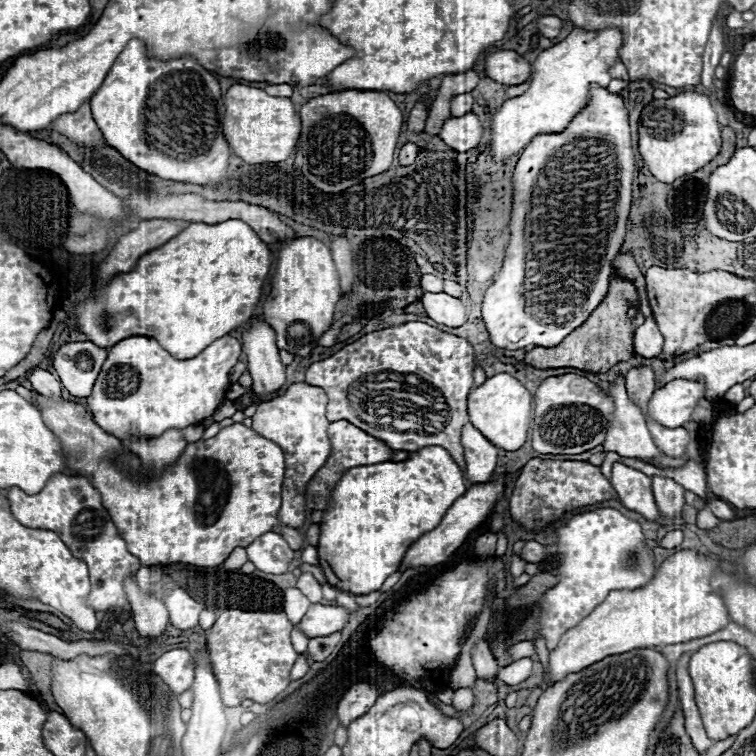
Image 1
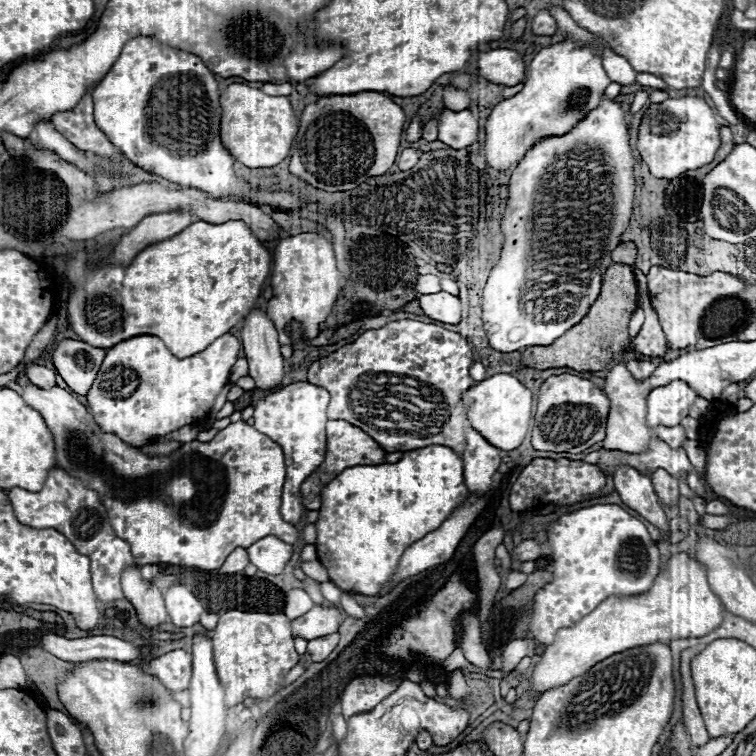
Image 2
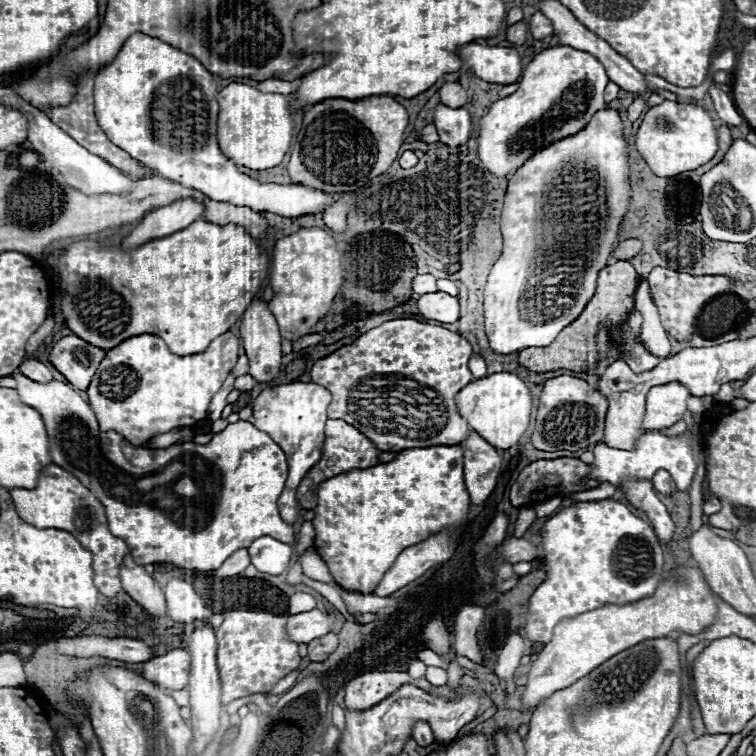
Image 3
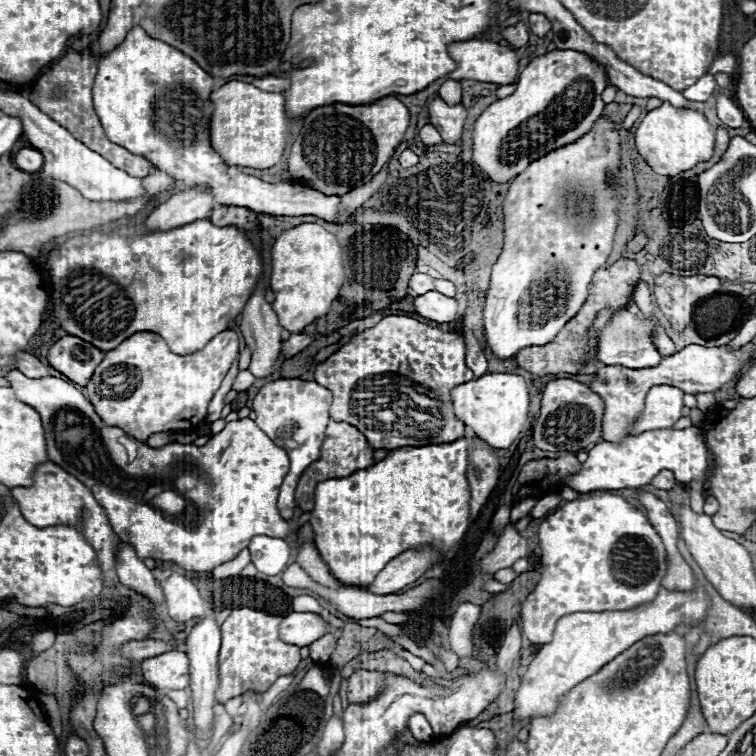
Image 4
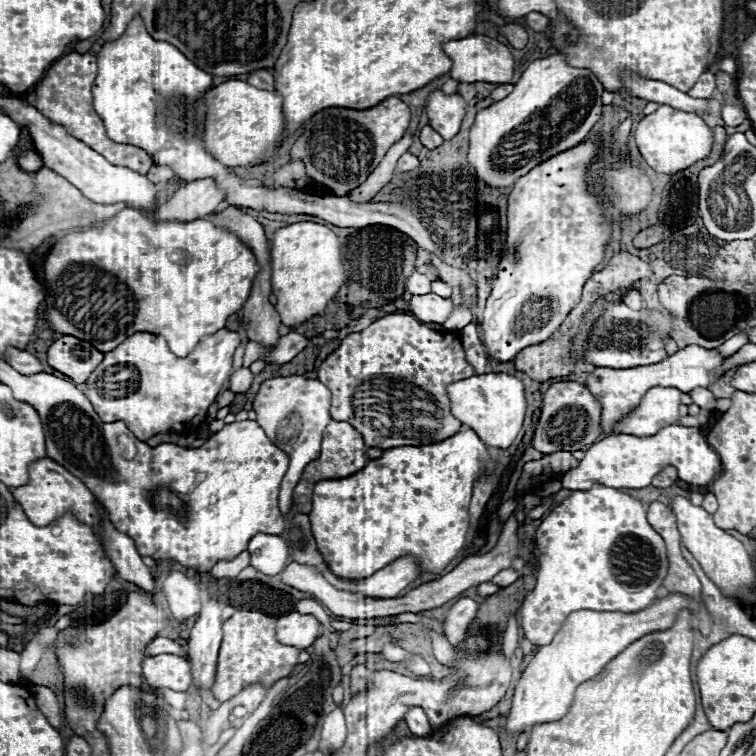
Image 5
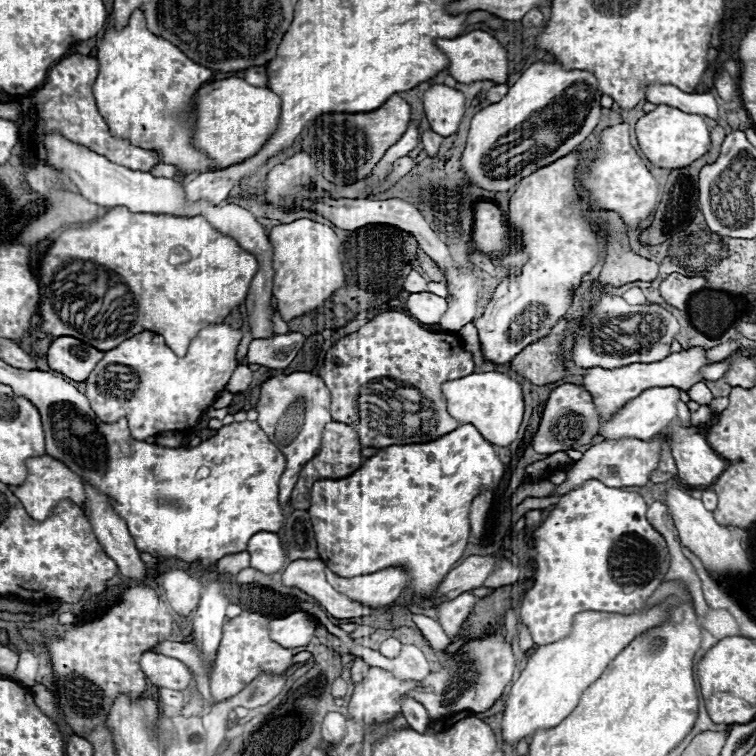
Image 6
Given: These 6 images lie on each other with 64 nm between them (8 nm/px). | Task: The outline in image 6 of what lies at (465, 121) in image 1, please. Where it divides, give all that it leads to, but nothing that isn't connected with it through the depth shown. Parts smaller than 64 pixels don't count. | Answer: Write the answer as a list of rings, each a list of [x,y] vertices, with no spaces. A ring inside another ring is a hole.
[[[434,84],[424,92],[424,110],[434,132],[452,136],[464,116],[464,94],[446,84]]]

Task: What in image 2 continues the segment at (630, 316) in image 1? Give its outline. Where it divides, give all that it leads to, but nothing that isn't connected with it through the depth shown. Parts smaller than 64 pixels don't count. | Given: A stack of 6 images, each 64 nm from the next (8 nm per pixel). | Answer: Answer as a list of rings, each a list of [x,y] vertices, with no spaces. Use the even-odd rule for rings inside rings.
[[[612,264],[606,270],[604,286],[598,300],[592,304],[590,312],[580,320],[580,324],[570,328],[570,332],[560,336],[550,346],[528,348],[522,354],[522,364],[536,370],[548,370],[548,368],[572,368],[578,372],[606,370],[608,364],[618,354],[624,354],[628,348],[630,342],[628,322],[636,308],[638,308],[638,288],[632,270],[626,268],[624,264]]]

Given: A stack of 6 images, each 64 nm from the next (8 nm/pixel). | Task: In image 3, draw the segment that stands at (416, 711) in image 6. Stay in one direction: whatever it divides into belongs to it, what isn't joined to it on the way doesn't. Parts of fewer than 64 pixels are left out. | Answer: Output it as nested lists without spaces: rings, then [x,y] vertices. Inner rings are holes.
[[[426,722],[414,724],[414,736],[412,736],[412,738],[418,742],[418,746],[428,746],[428,744],[434,742],[432,730],[430,730],[430,726],[428,726]]]

